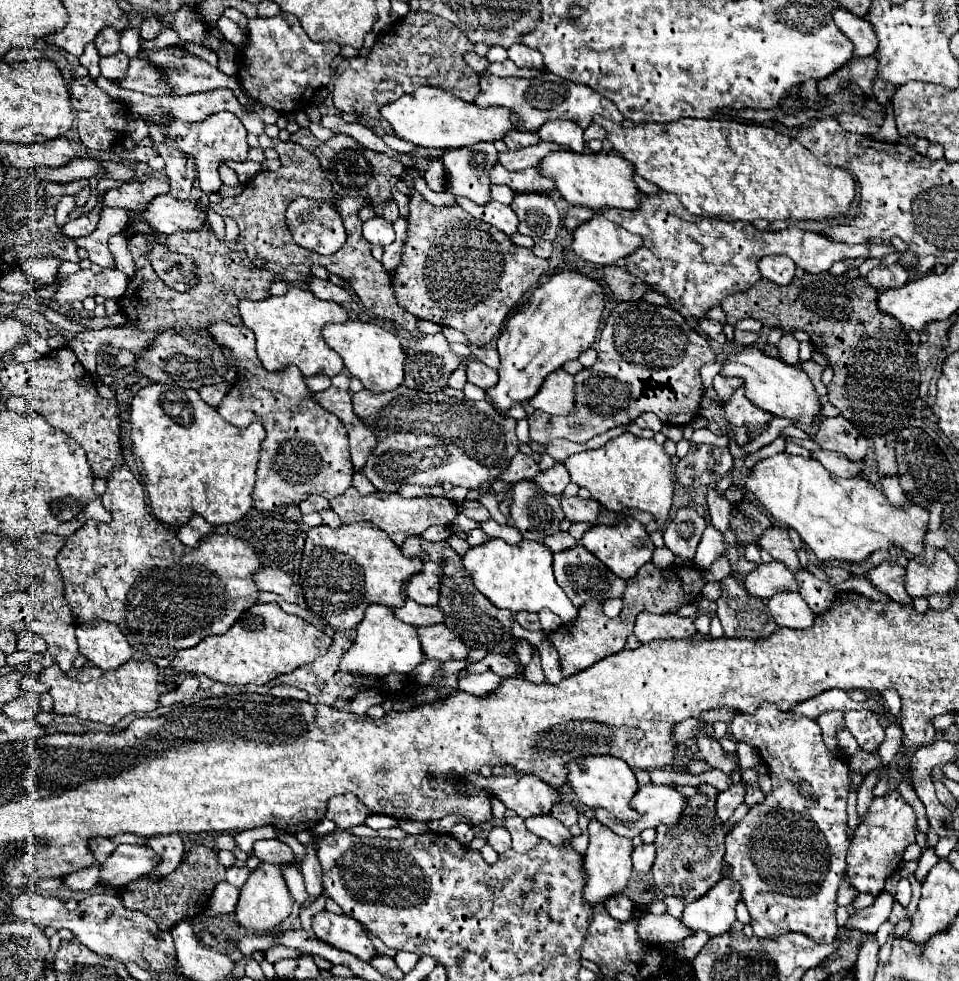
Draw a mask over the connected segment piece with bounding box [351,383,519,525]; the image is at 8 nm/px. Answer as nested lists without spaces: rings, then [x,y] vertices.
[[[405,383],[383,393],[363,389],[351,397],[355,413],[379,433],[379,445],[361,471],[379,493],[397,493],[407,483],[421,487],[451,483],[453,487],[479,491],[477,501],[489,509],[499,525],[507,525],[507,517],[499,511],[499,499],[491,493],[491,485],[501,479],[513,455],[519,453],[515,419],[499,417],[489,401],[453,399],[441,391],[425,393],[409,389]]]

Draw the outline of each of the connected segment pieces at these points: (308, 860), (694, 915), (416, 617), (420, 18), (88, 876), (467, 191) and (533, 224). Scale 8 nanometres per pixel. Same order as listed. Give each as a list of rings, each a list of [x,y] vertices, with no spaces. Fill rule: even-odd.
[[[311,841],[307,845],[307,857],[301,863],[301,873],[305,877],[305,889],[309,895],[309,901],[313,903],[321,893],[323,893],[323,885],[321,885],[321,865],[315,857],[315,841]]]
[[[723,877],[707,895],[685,905],[681,923],[693,933],[705,931],[711,937],[721,935],[735,921],[735,905],[739,899],[739,885]]]
[[[407,599],[403,607],[393,609],[395,617],[403,623],[409,625],[435,625],[443,621],[443,613],[439,611],[439,607],[423,607],[419,603],[415,603],[413,599]]]
[[[429,12],[409,13],[397,21],[391,30],[379,35],[367,57],[343,59],[333,75],[333,103],[339,111],[359,113],[363,123],[371,127],[379,137],[391,133],[391,127],[379,117],[379,105],[391,103],[405,93],[429,85],[439,87],[463,101],[473,101],[479,93],[479,73],[475,73],[463,59],[465,53],[473,51],[473,43],[441,17]]]
[[[99,863],[91,865],[89,869],[85,871],[79,871],[79,873],[71,873],[67,877],[63,877],[63,885],[69,889],[69,891],[77,891],[77,893],[87,893],[91,891],[99,881]]]
[[[479,141],[463,149],[447,149],[441,159],[447,173],[445,189],[449,193],[469,197],[479,205],[491,199],[489,169],[497,163],[497,149],[493,143]]]
[[[515,193],[511,209],[519,217],[519,233],[535,241],[553,241],[561,223],[555,201],[543,193]]]

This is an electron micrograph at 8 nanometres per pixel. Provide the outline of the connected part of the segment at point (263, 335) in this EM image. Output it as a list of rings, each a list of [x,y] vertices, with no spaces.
[[[291,287],[281,297],[267,297],[263,301],[239,301],[239,313],[243,325],[249,327],[257,337],[257,355],[267,371],[281,371],[287,365],[297,365],[305,377],[311,375],[339,375],[345,365],[341,357],[325,343],[321,329],[327,323],[347,321],[347,311],[343,305],[333,301],[321,301],[311,291],[301,287]]]

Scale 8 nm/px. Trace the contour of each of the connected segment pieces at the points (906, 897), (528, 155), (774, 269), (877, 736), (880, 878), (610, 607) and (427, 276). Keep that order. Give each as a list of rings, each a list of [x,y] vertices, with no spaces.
[[[899,879],[895,899],[901,901],[901,903],[907,903],[907,905],[909,905],[909,901],[911,901],[911,883],[909,883],[909,879]]]
[[[539,141],[537,145],[529,145],[529,147],[517,149],[517,151],[499,153],[499,163],[509,171],[521,171],[527,167],[533,167],[535,163],[539,163],[541,157],[545,157],[549,151],[557,151],[557,149],[561,149],[561,147],[555,143]]]
[[[771,255],[759,261],[759,271],[763,277],[771,279],[777,285],[789,285],[793,281],[795,263],[785,255]]]
[[[845,711],[845,727],[865,751],[877,751],[885,733],[871,711]]]
[[[893,791],[885,797],[873,797],[865,817],[855,827],[851,835],[851,847],[847,853],[847,877],[857,887],[859,893],[877,895],[883,891],[885,879],[891,877],[901,861],[907,845],[915,843],[917,835],[917,815],[913,807],[901,797],[899,791]]]
[[[622,598],[607,599],[603,604],[603,612],[609,618],[615,618],[623,608]]]
[[[413,191],[409,199],[411,199],[407,217],[409,235],[403,247],[401,263],[391,273],[399,305],[417,319],[429,319],[433,323],[453,327],[461,331],[471,345],[485,347],[499,335],[501,325],[507,319],[509,311],[515,305],[519,305],[523,297],[531,293],[531,289],[535,289],[539,281],[547,275],[549,261],[537,257],[533,249],[515,245],[509,235],[503,235],[499,233],[499,229],[483,221],[477,221],[475,217],[465,213],[459,205],[435,207],[429,201],[425,201],[425,197],[419,191]]]

